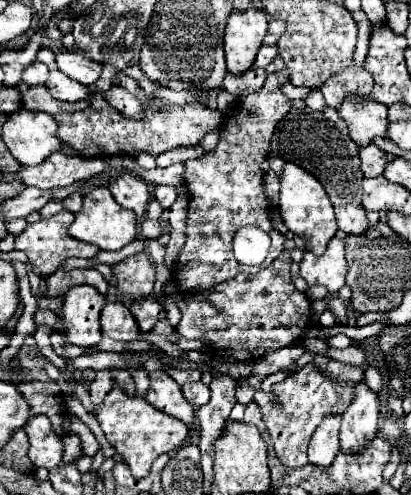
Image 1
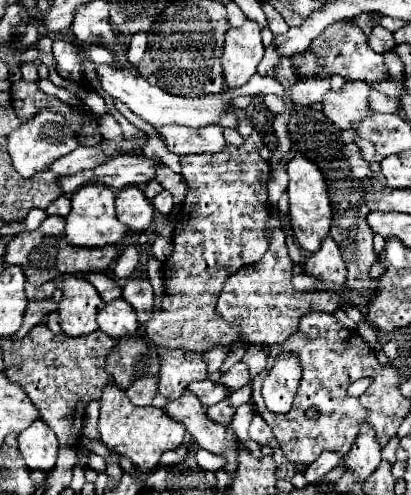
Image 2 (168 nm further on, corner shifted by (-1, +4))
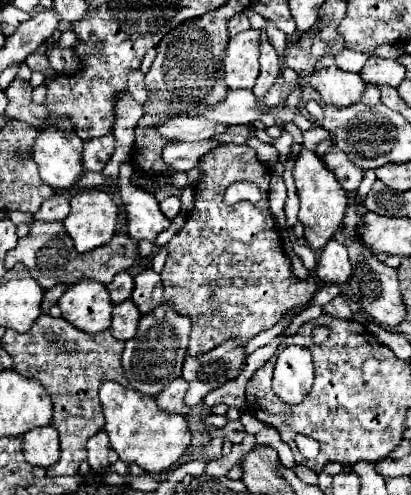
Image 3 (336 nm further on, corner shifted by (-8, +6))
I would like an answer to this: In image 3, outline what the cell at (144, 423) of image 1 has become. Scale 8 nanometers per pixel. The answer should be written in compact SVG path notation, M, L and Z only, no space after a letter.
M104 382L100 388L100 404L106 418L110 448L118 454L120 460L138 464L148 474L162 474L172 470L190 446L190 428L186 418L182 414L160 410L154 398L144 396L134 388L126 388L116 382Z

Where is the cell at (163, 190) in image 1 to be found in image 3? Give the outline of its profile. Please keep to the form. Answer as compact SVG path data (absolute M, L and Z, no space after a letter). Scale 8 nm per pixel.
M168 196L166 200L160 202L160 210L162 210L162 214L164 214L168 220L176 218L176 216L180 214L180 200L178 200L176 196Z

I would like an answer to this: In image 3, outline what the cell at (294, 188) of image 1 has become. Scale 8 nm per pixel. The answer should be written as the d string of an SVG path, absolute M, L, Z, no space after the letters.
M302 148L302 152L300 152L300 156L294 164L292 176L294 176L296 192L300 198L298 220L304 224L304 238L312 250L322 250L324 244L330 240L330 236L342 224L346 206L348 206L348 192L340 188L334 174L324 166L320 156L316 156L312 150L306 150L306 148Z

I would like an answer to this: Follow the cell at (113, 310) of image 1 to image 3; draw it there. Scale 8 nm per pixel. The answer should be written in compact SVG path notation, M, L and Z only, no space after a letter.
M126 300L122 304L116 304L112 310L112 326L110 332L116 340L130 340L136 334L140 320L140 310L132 304L132 300Z

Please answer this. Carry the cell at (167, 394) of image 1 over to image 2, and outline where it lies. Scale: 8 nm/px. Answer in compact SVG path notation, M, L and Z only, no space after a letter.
M185 390L185 394L181 394L181 398L177 398L177 402L165 404L165 412L171 418L177 418L187 426L189 434L199 444L199 448L209 450L213 454L227 454L225 470L229 474L235 472L237 438L225 426L219 426L207 418L207 414L195 394Z

